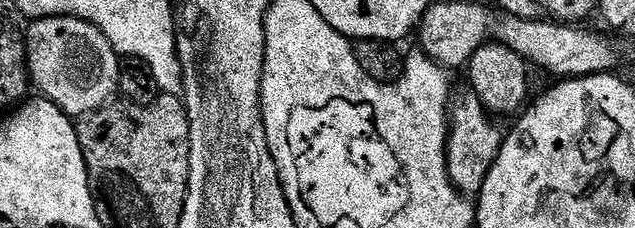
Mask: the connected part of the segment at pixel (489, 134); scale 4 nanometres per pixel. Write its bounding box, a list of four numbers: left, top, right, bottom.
[446,93,504,197]

